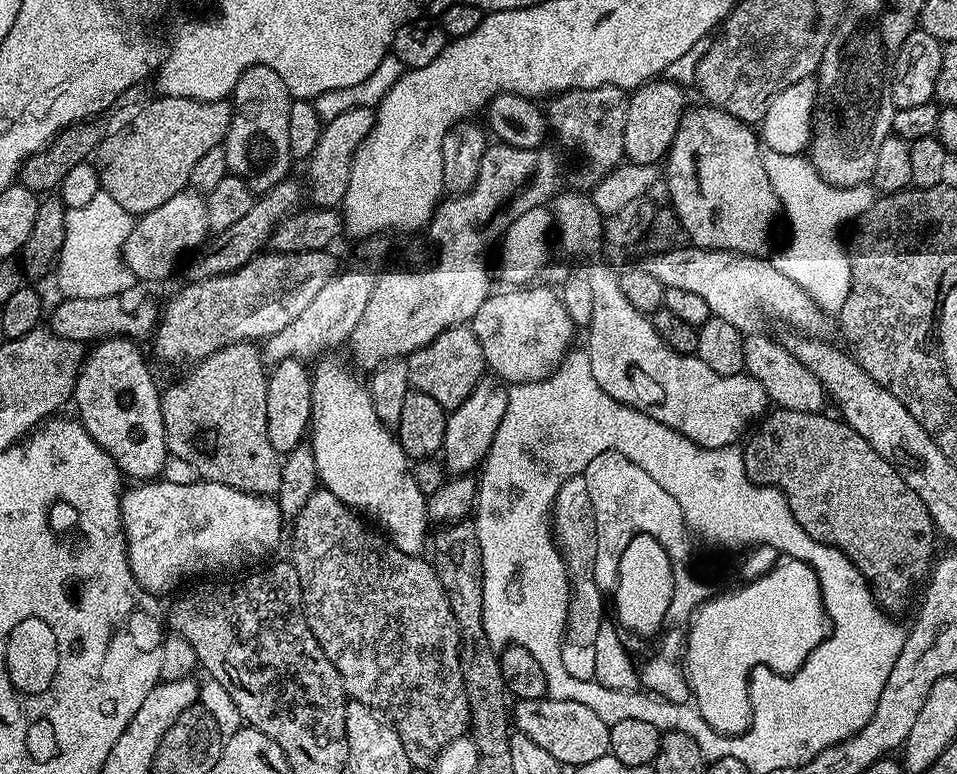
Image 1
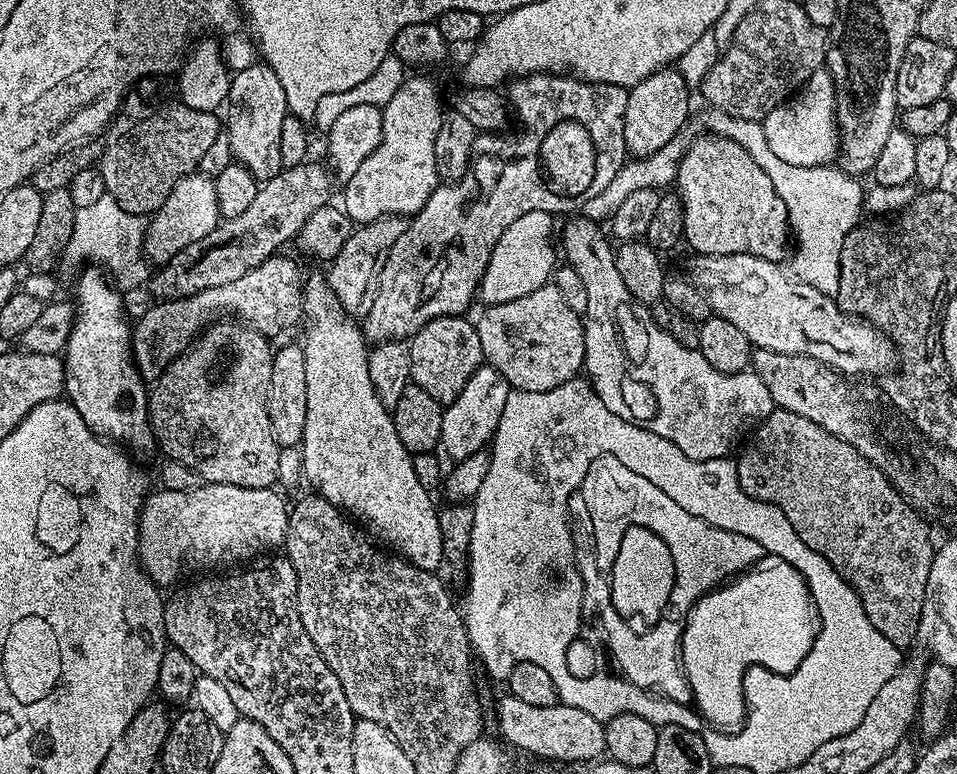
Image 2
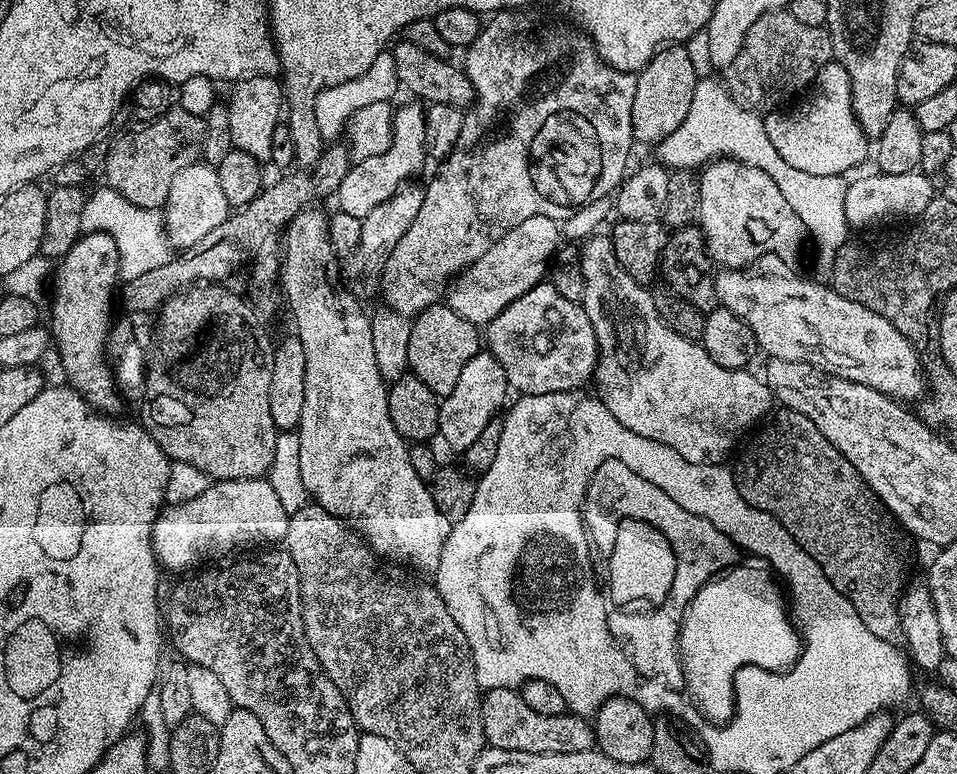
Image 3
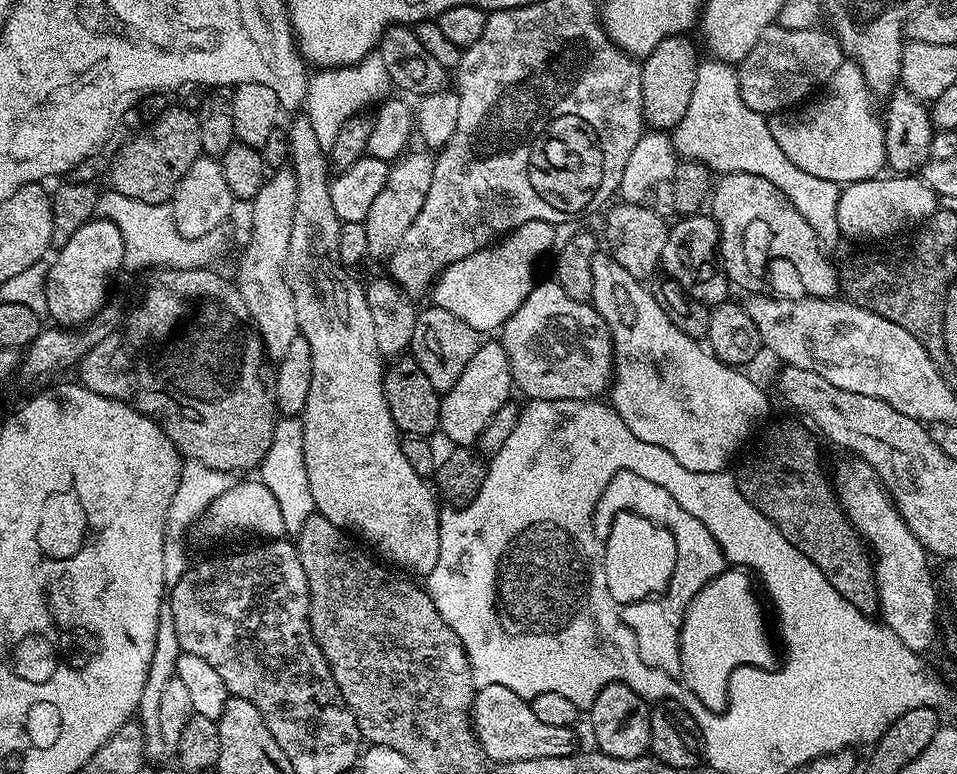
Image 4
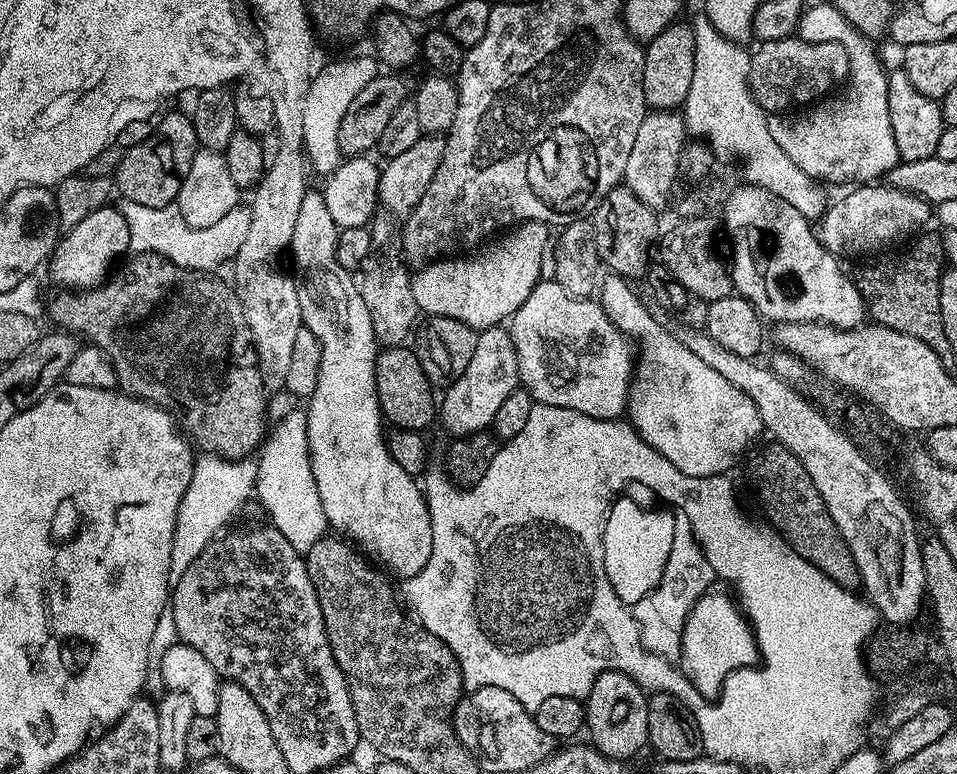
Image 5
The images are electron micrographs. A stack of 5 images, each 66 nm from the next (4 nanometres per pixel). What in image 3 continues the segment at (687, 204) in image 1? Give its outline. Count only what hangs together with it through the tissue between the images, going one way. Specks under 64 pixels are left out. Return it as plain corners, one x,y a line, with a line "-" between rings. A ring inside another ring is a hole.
716,158
705,164
698,176
698,195
700,210
698,227
704,238
704,247
711,259
720,263
721,269
738,268
741,270
752,266
755,260
763,256
792,256
800,248
800,243
806,240
804,224
794,214
794,206
786,202
782,190
774,186
774,178
762,170
740,160

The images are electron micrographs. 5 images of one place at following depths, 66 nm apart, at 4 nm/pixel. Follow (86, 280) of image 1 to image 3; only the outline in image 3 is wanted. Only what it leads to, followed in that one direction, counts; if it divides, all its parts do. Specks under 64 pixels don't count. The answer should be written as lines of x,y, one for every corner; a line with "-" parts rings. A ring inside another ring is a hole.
101,186
96,193
84,201
82,210
82,229
84,232
105,232
118,246
121,281
128,281
150,270
162,266
174,255
174,249
168,242
164,229
164,213
159,208
138,208
132,202
126,202
113,188

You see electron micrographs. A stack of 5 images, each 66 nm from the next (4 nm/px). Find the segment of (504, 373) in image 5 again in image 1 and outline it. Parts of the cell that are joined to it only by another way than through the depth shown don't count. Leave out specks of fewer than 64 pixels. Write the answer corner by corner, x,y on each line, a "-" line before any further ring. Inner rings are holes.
488,374
478,382
478,386
474,386
470,398
466,398
466,402
462,402
462,406
448,412
442,463
449,473
475,473
488,459
488,451
494,442
494,434
498,434
498,425
502,423
502,414
506,414
507,401
508,388
505,381

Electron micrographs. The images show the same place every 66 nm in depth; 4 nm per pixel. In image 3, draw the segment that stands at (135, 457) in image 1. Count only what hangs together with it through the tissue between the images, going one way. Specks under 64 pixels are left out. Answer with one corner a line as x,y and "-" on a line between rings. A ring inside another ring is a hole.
84,232
80,239
70,246
70,250
61,256
54,268
54,279
50,285
50,309
52,308
52,324
50,336
54,341
54,348
60,351
60,364
64,367
67,387
70,387
101,414
116,414
122,405
122,393
117,387
113,369
109,367
110,360
106,355
105,344
108,341
110,325
113,323
112,291
118,288
120,275
120,259
118,246
105,232

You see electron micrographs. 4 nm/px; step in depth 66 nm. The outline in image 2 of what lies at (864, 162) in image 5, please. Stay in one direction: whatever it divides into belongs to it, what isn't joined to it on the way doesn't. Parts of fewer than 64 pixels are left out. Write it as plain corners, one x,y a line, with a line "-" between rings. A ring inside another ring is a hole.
821,66
808,81
783,104
779,104
762,122
766,142
774,150
774,158
790,162
790,166
828,166
837,159
840,134
836,126
836,87
827,67

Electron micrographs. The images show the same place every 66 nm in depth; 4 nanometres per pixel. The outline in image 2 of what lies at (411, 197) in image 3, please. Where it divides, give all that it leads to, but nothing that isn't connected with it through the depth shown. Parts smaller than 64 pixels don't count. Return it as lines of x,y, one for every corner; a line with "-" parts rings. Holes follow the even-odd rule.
379,216
368,224
353,227
350,238
346,238
346,246
338,250
338,254
327,265
326,279
328,288
334,292
345,312
353,318
363,318
370,314
370,306
374,306
374,297
378,295
378,282
382,274
382,266
386,266
386,258
390,258
390,246
398,242
402,230
408,228
408,220
402,216

